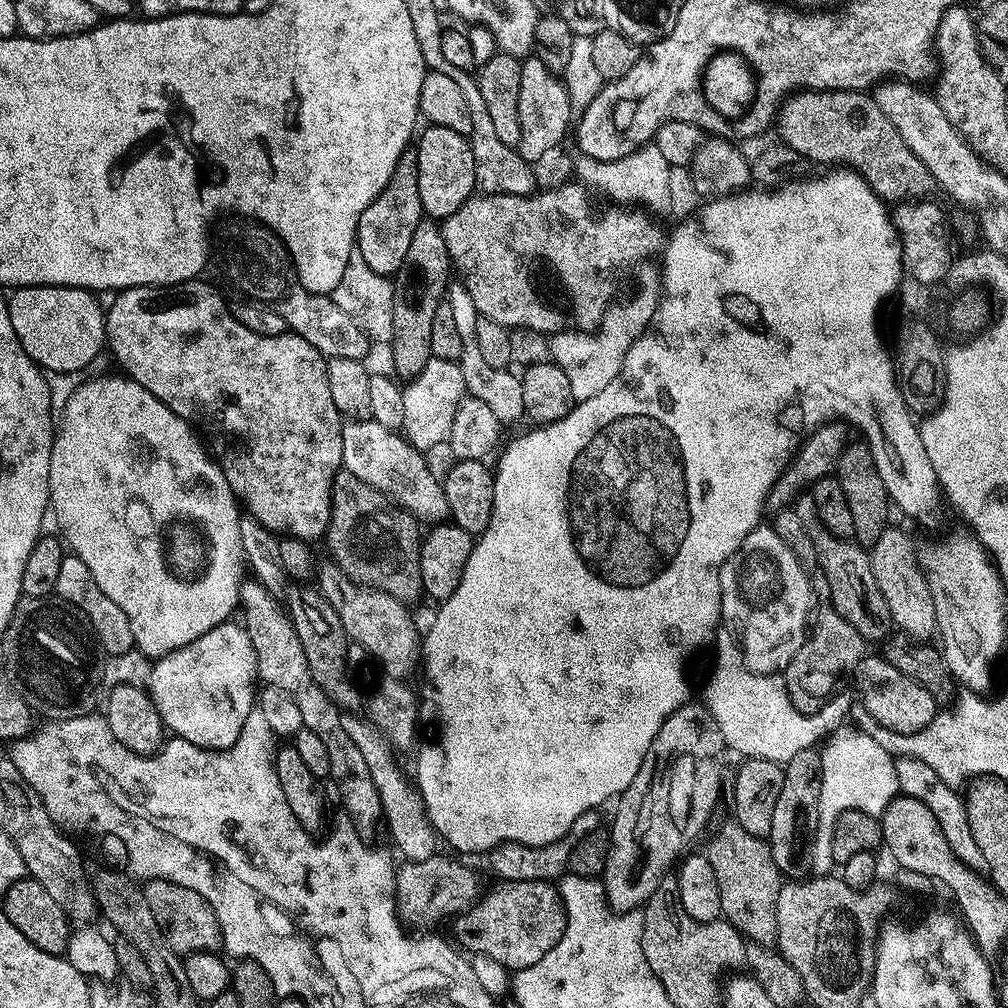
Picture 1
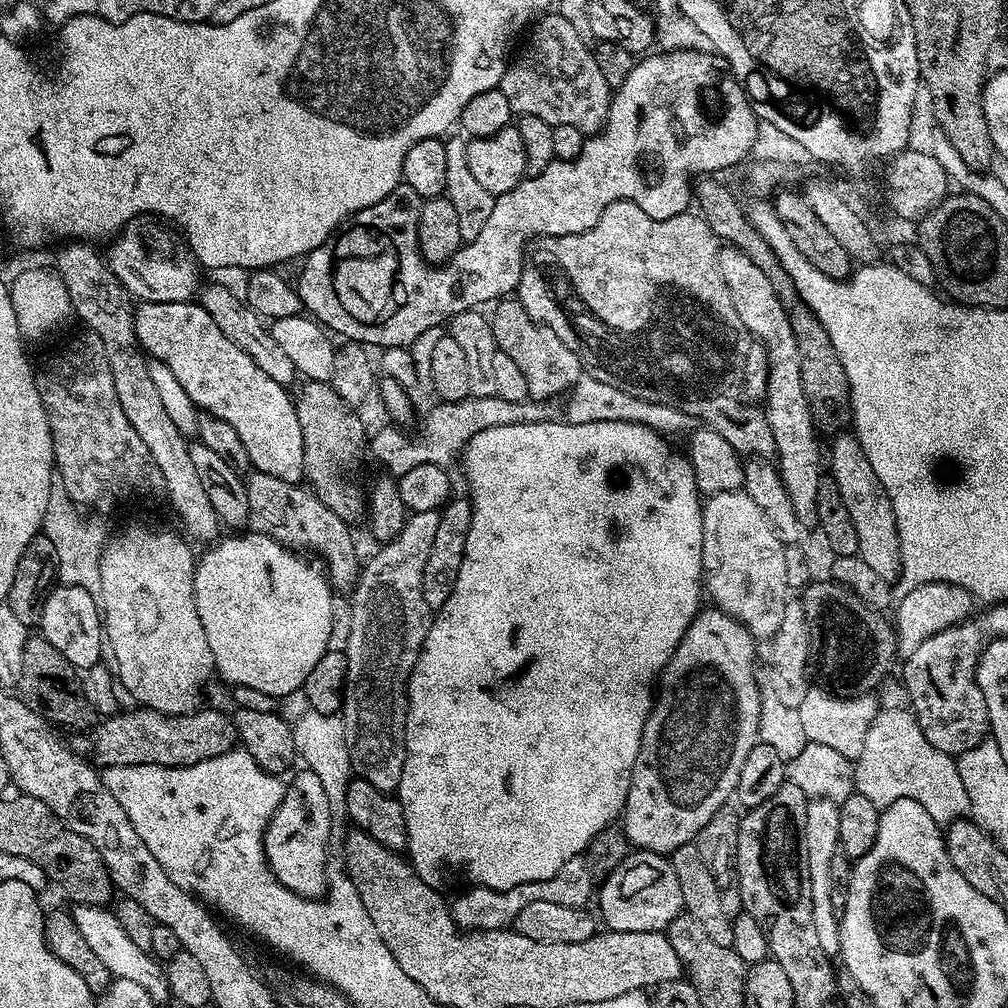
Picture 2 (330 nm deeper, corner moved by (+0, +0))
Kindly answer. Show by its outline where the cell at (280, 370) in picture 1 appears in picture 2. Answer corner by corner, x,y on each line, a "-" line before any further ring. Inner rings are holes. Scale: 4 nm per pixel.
199,302
137,303
132,325
136,328
137,345
151,359
170,366
174,378
178,378
182,390
190,394
201,413
217,416
234,426
238,438
242,438
242,446
246,446
249,465
255,471
272,474
291,484
304,480
302,426
298,426
289,389
268,377
250,354
238,350
218,330
218,322
210,318

